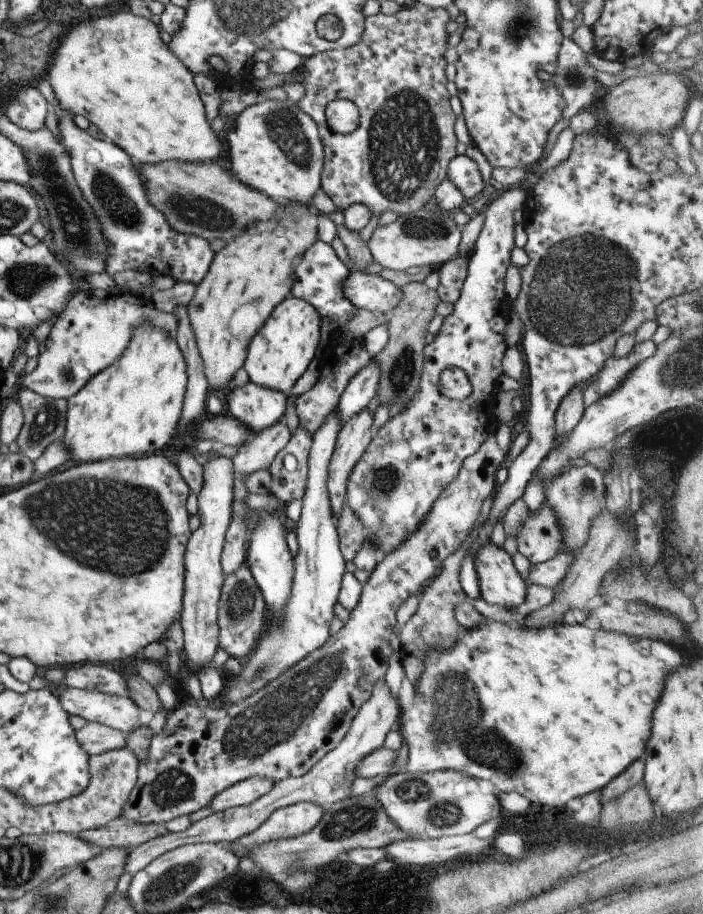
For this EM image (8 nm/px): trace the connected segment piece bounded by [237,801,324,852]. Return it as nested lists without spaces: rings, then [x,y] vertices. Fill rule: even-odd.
[[[299,801],[273,811],[267,820],[253,832],[238,838],[238,845],[245,850],[255,850],[259,844],[292,839],[311,830],[323,816],[324,810],[319,804],[309,801]]]

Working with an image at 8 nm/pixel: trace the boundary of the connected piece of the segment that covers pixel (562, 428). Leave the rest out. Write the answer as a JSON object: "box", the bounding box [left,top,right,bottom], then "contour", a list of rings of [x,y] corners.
{"box":[554,384,585,440],"contour":[[[577,384],[561,398],[555,411],[554,440],[557,440],[559,436],[567,436],[583,416],[585,407],[582,402],[583,394],[584,392],[581,392]]]}

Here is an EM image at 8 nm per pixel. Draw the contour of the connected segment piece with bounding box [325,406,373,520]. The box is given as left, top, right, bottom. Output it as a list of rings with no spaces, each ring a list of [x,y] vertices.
[[[365,406],[359,414],[353,414],[353,418],[347,418],[347,422],[341,425],[337,433],[335,446],[329,459],[329,468],[327,468],[327,482],[325,482],[329,508],[335,520],[339,516],[341,504],[345,501],[349,472],[371,440],[372,422],[373,413],[368,406]]]

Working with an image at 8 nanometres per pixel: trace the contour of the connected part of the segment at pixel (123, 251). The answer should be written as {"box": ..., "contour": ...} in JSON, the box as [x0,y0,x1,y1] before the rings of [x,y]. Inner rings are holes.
{"box":[57,111,213,284],"contour":[[[67,111],[57,118],[57,130],[58,141],[69,156],[75,184],[99,220],[101,238],[109,252],[102,272],[113,276],[123,270],[137,270],[150,275],[165,274],[175,283],[197,284],[213,258],[208,240],[177,234],[169,228],[165,216],[149,204],[137,168],[115,143],[92,138],[75,126],[72,114]]]}

